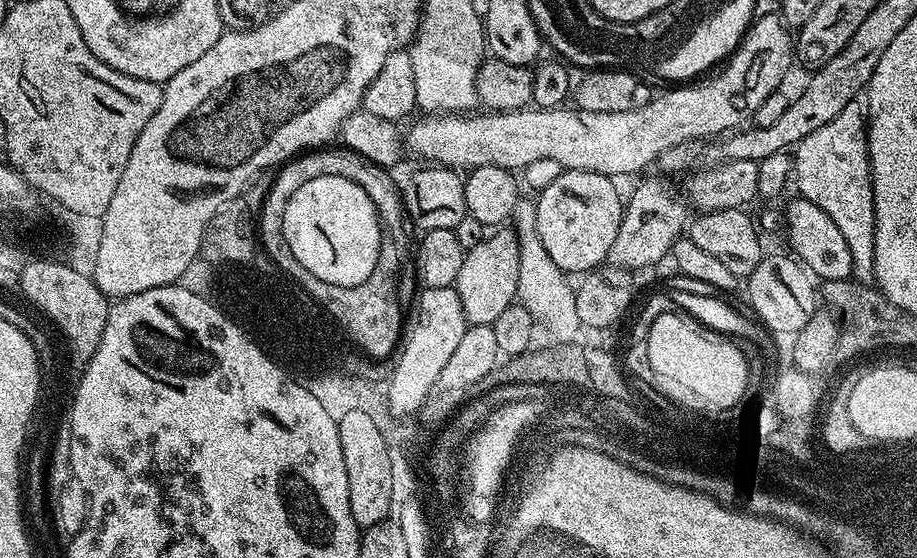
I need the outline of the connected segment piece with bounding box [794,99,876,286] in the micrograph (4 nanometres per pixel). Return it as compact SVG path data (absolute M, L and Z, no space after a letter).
M854 99L826 126L818 126L814 134L806 134L794 149L794 184L803 199L814 202L818 210L826 210L834 226L846 238L852 263L851 279L858 284L875 285L874 274L874 194L872 166L868 163L868 130L866 108Z

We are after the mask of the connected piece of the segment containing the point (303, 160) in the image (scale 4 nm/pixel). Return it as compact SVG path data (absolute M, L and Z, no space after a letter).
M321 146L315 150L305 151L303 154L292 157L283 165L280 172L283 179L288 180L291 185L305 184L310 182L310 178L322 178L323 176L341 176L347 180L352 180L366 194L370 194L370 202L374 202L376 213L380 216L381 225L386 229L387 235L396 241L396 247L404 250L408 244L408 228L410 221L408 213L404 211L404 198L401 185L392 181L392 176L387 167L382 164L370 162L362 154L343 146Z

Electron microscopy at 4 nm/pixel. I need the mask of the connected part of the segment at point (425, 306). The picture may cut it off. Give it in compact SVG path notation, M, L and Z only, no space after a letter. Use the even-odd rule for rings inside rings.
M455 287L424 288L415 297L416 309L412 312L412 321L407 321L402 336L402 351L391 365L389 406L397 418L415 417L430 394L430 386L438 382L438 374L446 367L446 362L454 354L462 334L466 334L469 323L462 310L462 298L458 298ZM404 348L404 353L403 352ZM400 356L400 357L399 357Z

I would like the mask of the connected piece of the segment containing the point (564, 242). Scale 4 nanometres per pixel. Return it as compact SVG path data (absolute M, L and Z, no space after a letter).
M570 168L561 171L550 186L539 189L534 200L538 236L555 265L563 272L583 274L607 261L610 246L614 246L614 238L618 238L618 226L624 217L625 201L622 196L620 200L616 184L613 177Z

